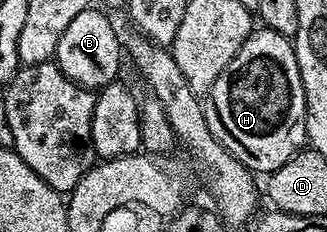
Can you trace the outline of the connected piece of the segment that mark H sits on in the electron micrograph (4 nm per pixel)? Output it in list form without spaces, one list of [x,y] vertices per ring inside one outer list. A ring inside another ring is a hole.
[[[266,28],[252,29],[250,36],[245,40],[245,44],[241,44],[241,48],[237,52],[237,56],[233,56],[233,60],[229,60],[229,64],[225,68],[225,72],[221,72],[221,76],[217,76],[217,80],[213,84],[213,88],[205,95],[205,109],[207,112],[207,123],[209,124],[209,132],[213,132],[213,136],[219,143],[229,151],[241,164],[245,164],[247,169],[259,176],[270,176],[277,168],[281,168],[300,150],[308,145],[307,141],[307,97],[305,96],[305,88],[301,80],[301,68],[297,64],[297,56],[295,55],[295,47],[292,39],[281,36],[277,32]]]

